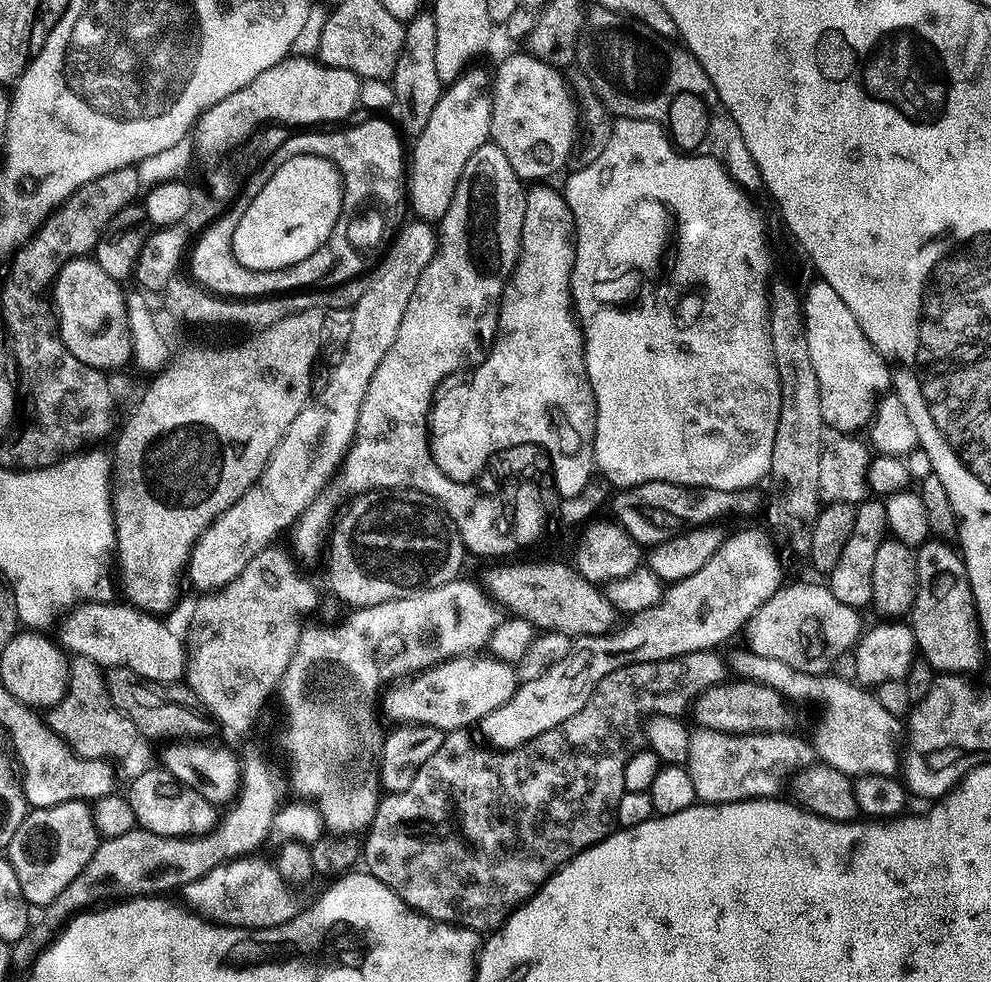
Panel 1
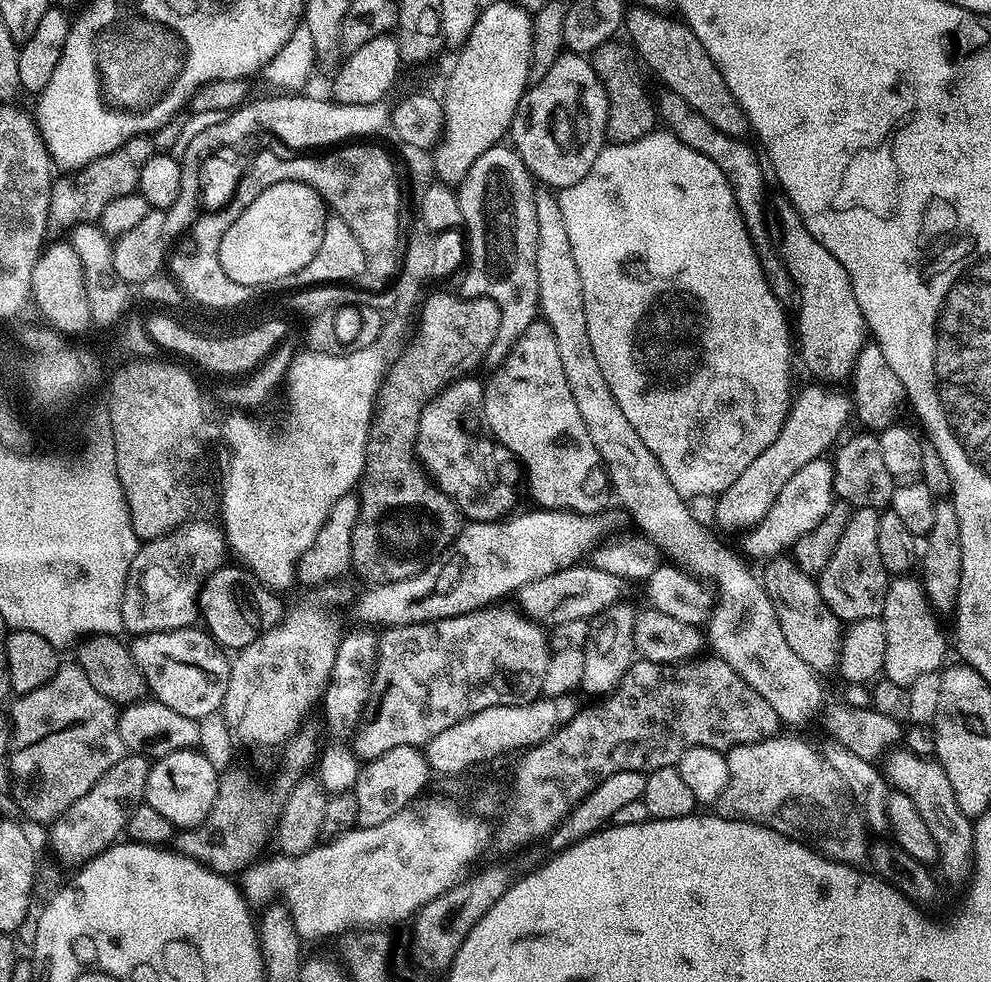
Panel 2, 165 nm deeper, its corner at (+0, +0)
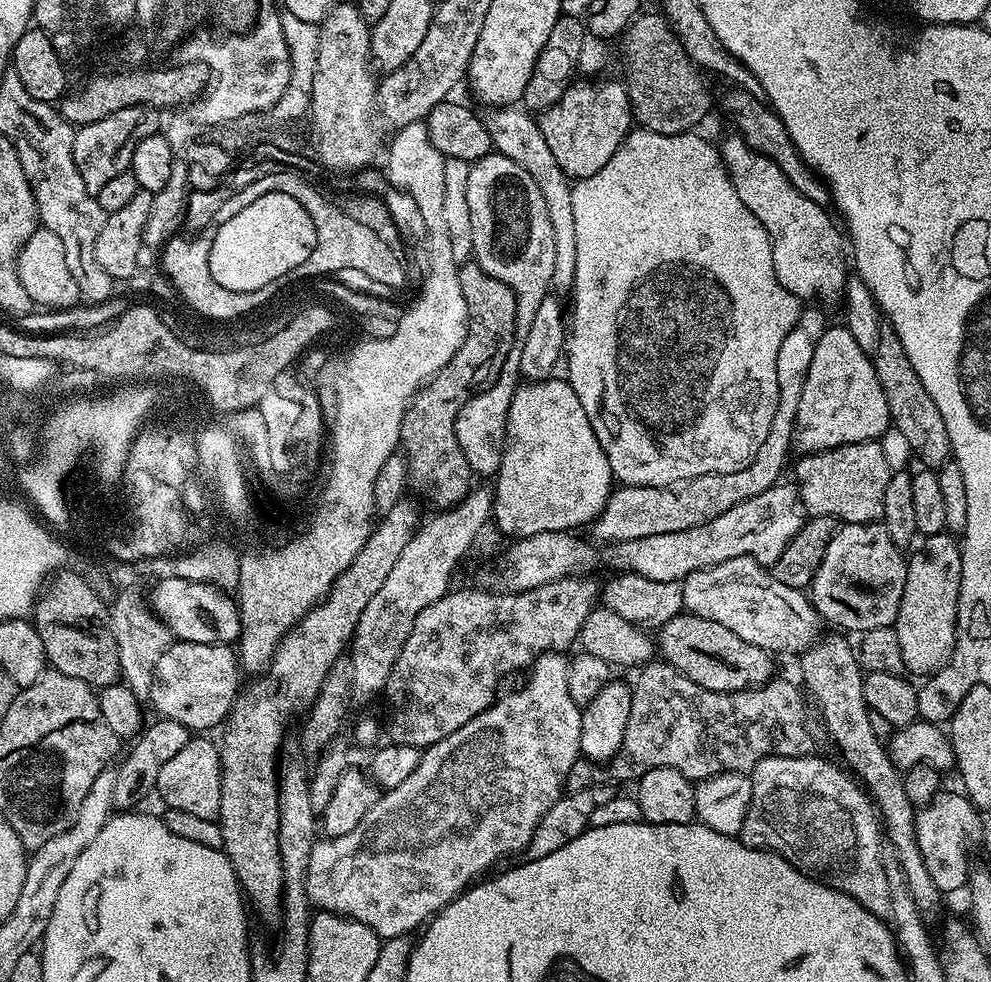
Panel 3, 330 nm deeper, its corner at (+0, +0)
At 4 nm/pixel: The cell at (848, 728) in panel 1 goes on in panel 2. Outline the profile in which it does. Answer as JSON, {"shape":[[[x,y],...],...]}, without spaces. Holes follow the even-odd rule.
{"shape":[[[909,750],[896,751],[889,751],[882,764],[882,772],[887,783],[895,791],[906,794],[906,798],[910,798],[914,806],[918,806],[918,814],[922,814],[922,822],[926,822],[930,835],[934,837],[938,864],[944,867],[945,874],[952,876],[955,872],[967,873],[974,864],[972,858],[974,824],[970,817],[962,814],[962,810],[958,810],[954,788],[946,778],[946,770],[942,770],[942,766],[935,759],[918,756]]]}

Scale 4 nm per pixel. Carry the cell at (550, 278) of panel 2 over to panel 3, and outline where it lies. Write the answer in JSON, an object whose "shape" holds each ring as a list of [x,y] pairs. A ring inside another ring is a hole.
{"shape":[[[502,106],[493,109],[489,117],[485,119],[488,133],[491,136],[493,149],[501,156],[510,158],[512,162],[517,162],[533,178],[538,190],[542,193],[543,201],[546,203],[546,210],[550,217],[550,224],[554,229],[554,274],[552,275],[552,288],[557,293],[571,293],[572,285],[576,283],[576,259],[578,258],[578,238],[575,233],[574,225],[574,206],[572,187],[569,177],[567,177],[558,166],[557,159],[550,151],[550,146],[542,136],[537,119],[525,109],[518,106]]]}

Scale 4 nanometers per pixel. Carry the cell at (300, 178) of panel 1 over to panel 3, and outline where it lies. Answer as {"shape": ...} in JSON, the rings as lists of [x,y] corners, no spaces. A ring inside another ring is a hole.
{"shape":[[[265,194],[215,229],[208,255],[210,274],[218,282],[218,286],[224,286],[231,292],[241,293],[245,288],[256,289],[259,284],[264,284],[264,280],[272,280],[272,276],[288,272],[288,268],[292,268],[292,265],[305,262],[314,246],[314,223],[311,222],[310,215],[302,208],[301,203],[287,194]]]}

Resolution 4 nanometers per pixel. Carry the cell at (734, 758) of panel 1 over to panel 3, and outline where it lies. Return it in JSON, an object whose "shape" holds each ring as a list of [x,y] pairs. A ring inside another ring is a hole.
{"shape":[[[816,754],[806,756],[767,756],[765,760],[758,761],[750,770],[750,779],[752,781],[752,797],[748,803],[748,812],[744,815],[744,824],[741,825],[738,838],[748,845],[749,848],[758,848],[770,852],[777,852],[782,859],[794,865],[799,872],[807,872],[813,878],[819,878],[836,888],[842,894],[854,898],[870,914],[881,918],[888,918],[891,914],[890,893],[886,882],[886,876],[882,871],[882,861],[880,862],[880,844],[882,848],[882,830],[878,825],[878,816],[874,811],[874,805],[868,799],[864,790],[849,778],[847,773],[842,774],[834,765],[826,760],[819,760]]]}

